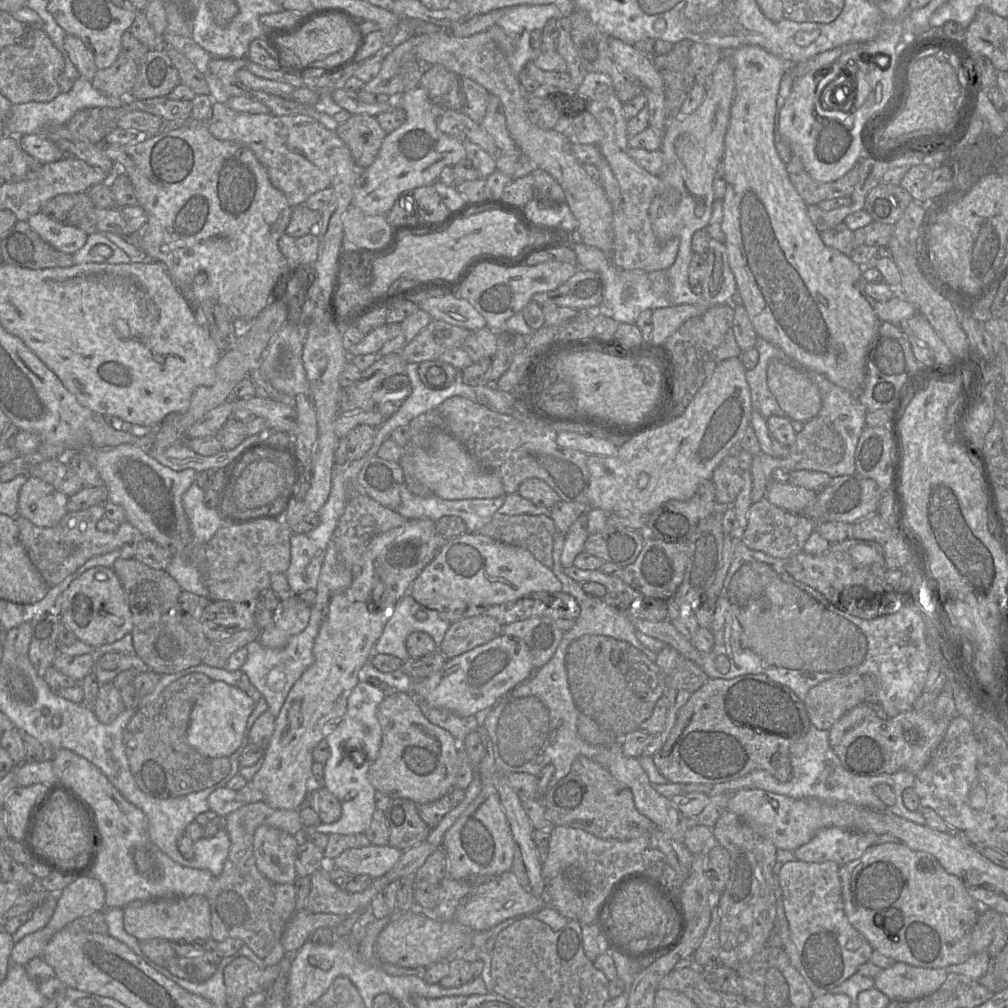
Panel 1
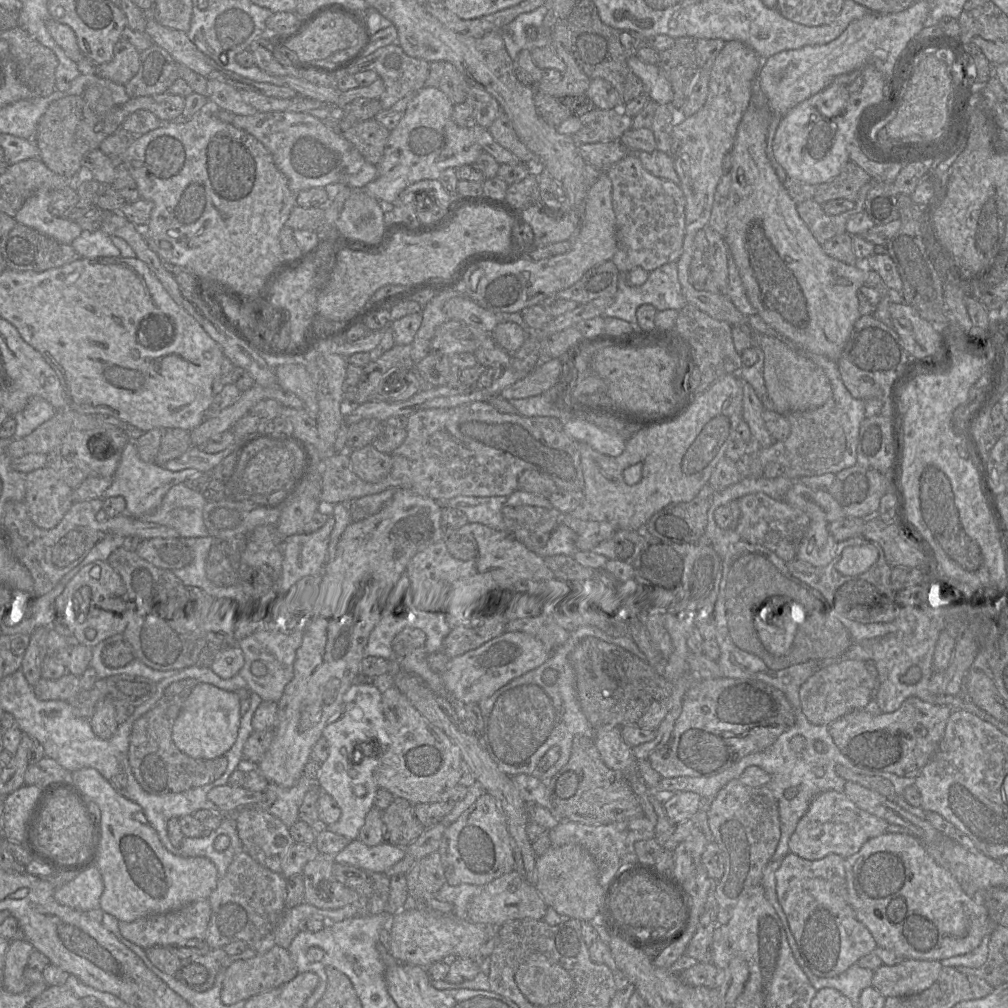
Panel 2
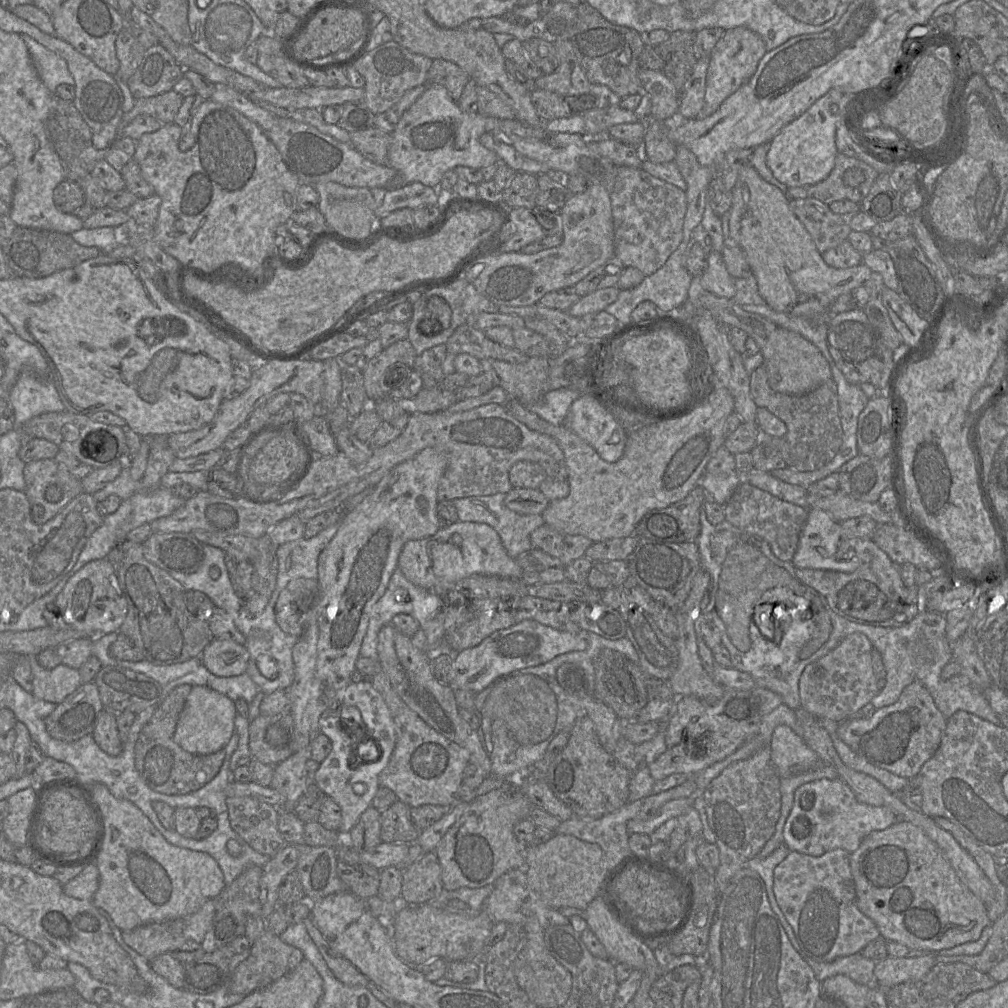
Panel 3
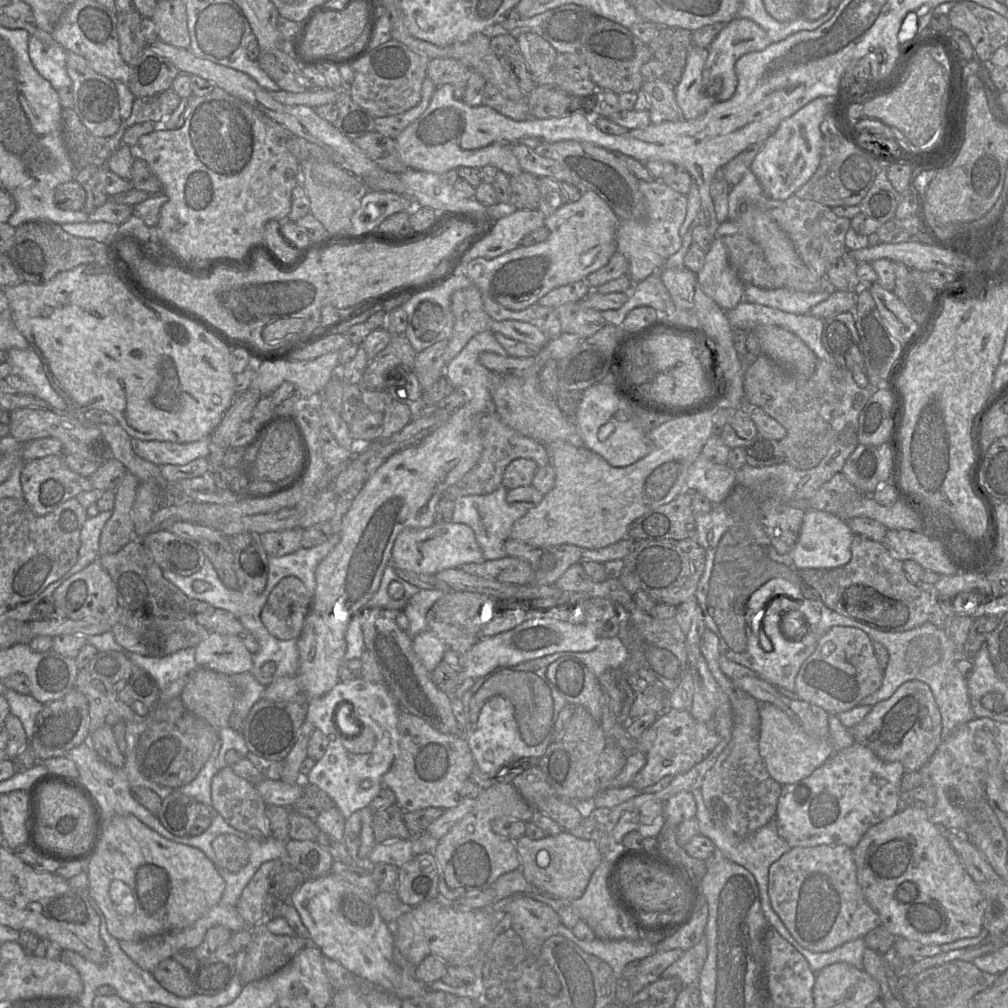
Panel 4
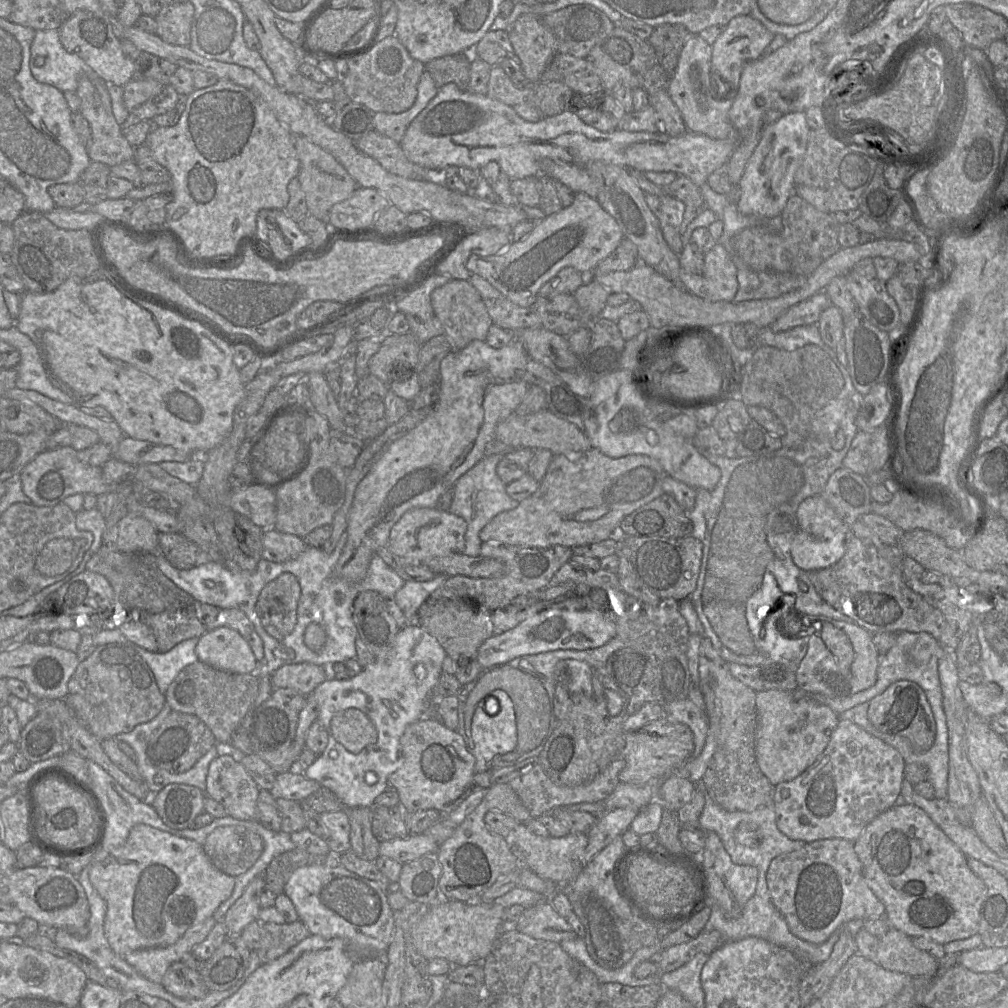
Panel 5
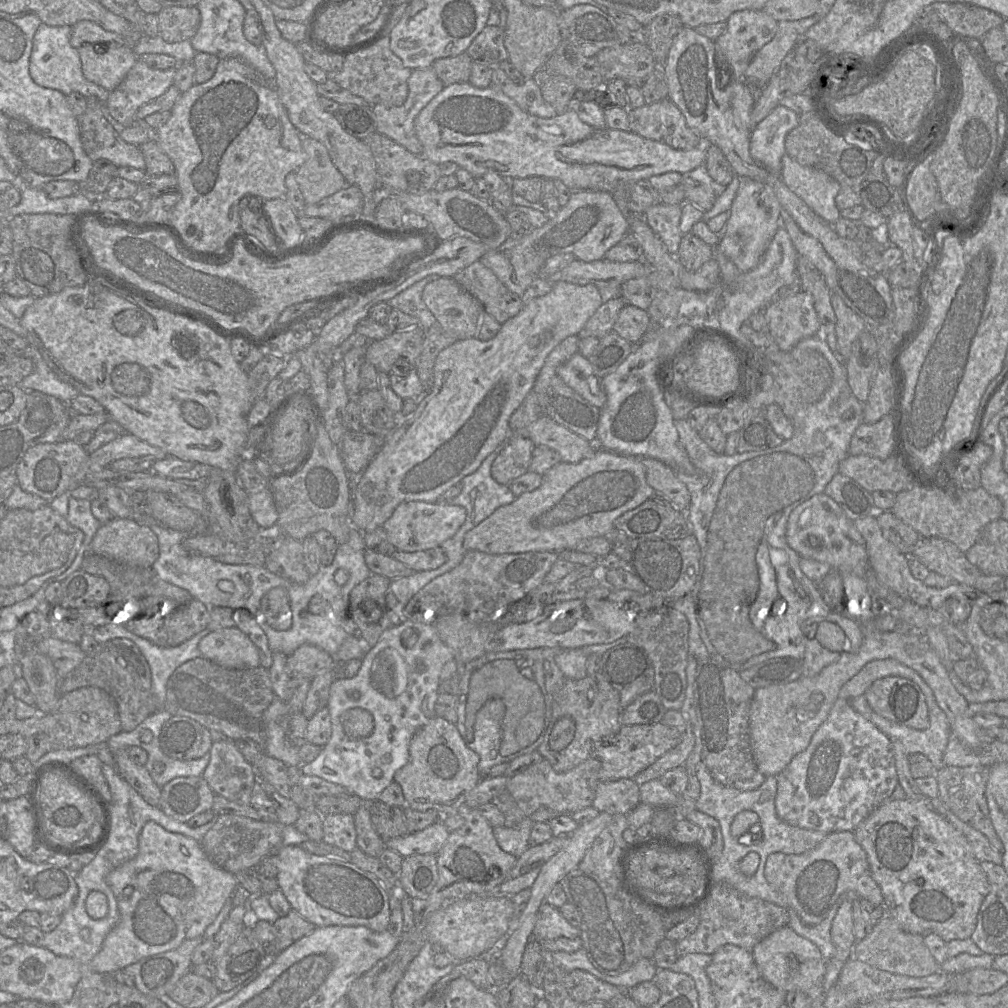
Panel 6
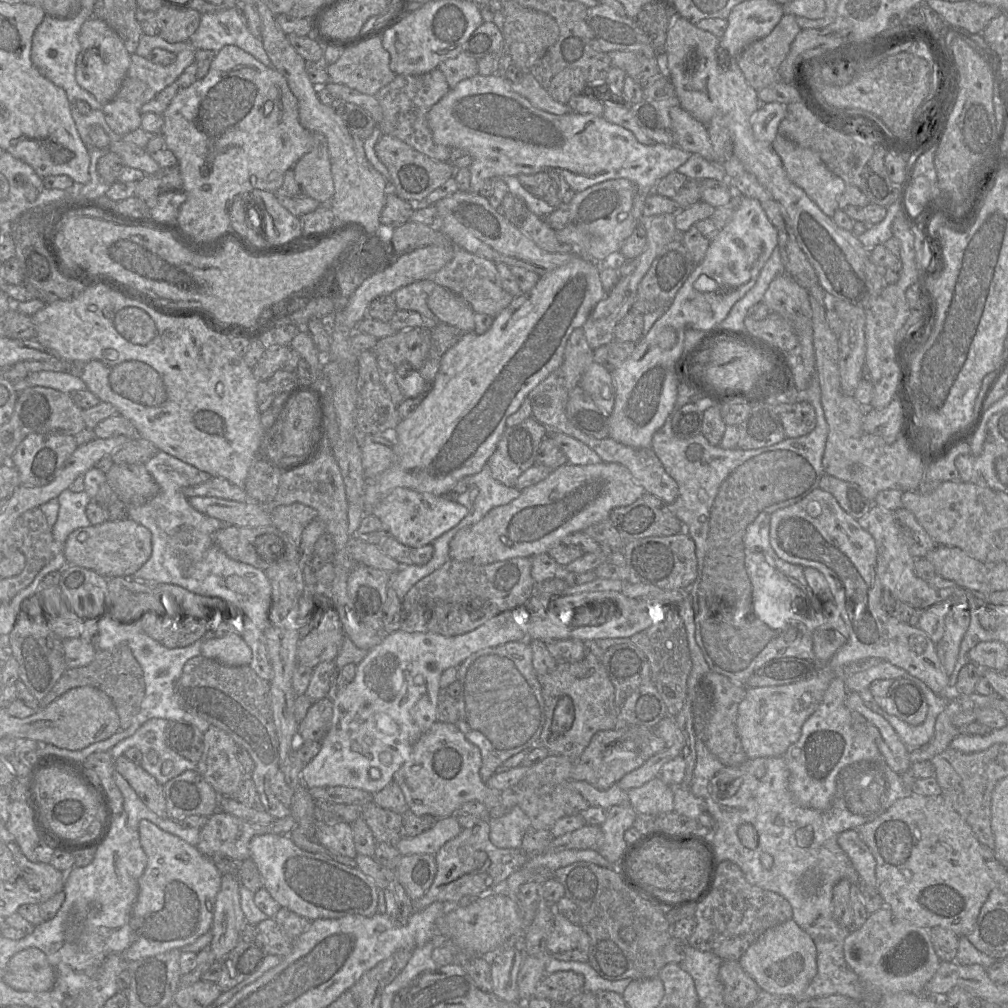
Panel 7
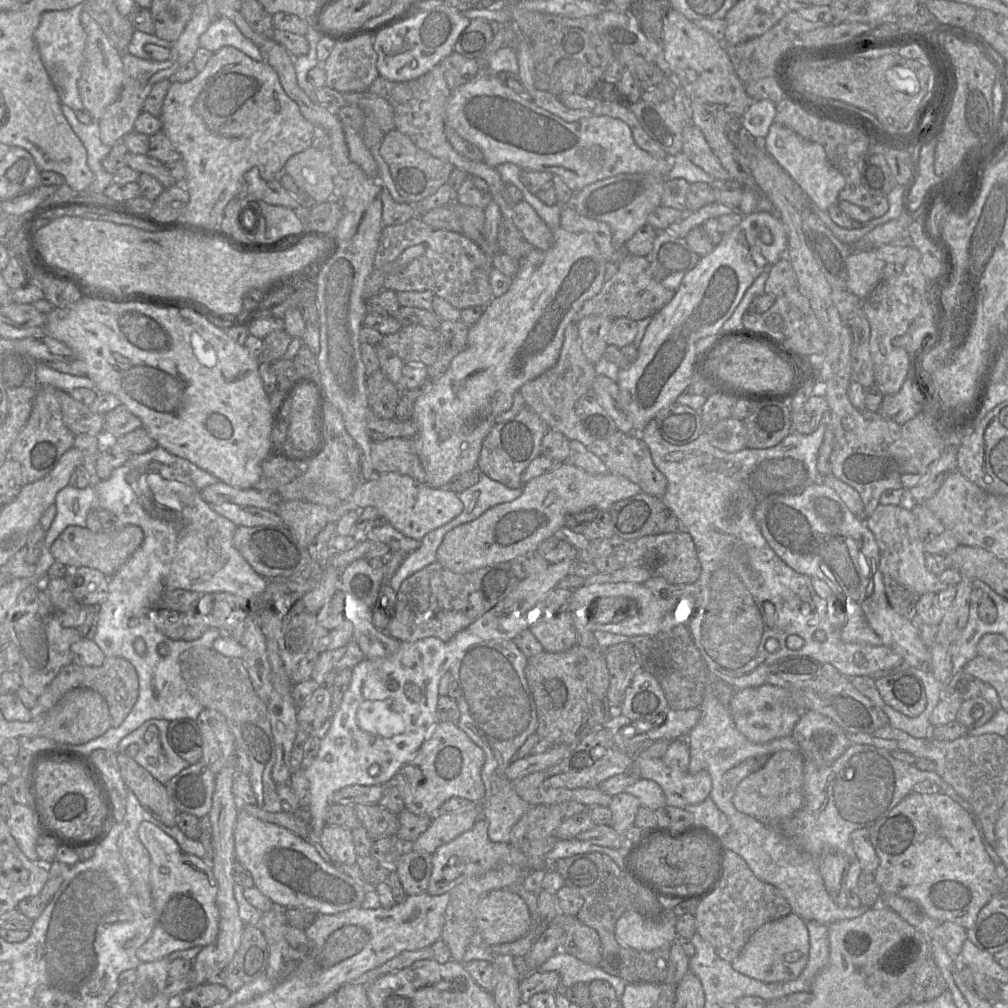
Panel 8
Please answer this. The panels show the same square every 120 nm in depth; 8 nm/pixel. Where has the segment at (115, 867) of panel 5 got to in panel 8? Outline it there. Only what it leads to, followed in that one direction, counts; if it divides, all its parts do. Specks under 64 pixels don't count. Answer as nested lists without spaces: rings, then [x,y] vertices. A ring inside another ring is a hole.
[[[142,821],[139,824],[138,836],[150,855],[149,879],[156,921],[150,938],[137,949],[137,958],[141,963],[152,962],[167,958],[169,954],[175,951],[212,944],[219,932],[219,910],[216,905],[218,885],[209,862],[182,851],[174,838],[149,821]]]

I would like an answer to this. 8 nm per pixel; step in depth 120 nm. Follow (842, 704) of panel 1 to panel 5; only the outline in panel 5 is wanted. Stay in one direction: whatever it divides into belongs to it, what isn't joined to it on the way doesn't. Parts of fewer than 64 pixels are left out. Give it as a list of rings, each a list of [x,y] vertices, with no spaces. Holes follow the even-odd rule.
[[[828,618],[825,621],[814,621],[808,626],[807,632],[804,632],[803,635],[808,637],[808,643],[807,652],[795,672],[798,688],[831,698],[846,698],[875,685],[880,654],[873,643],[872,634],[866,629],[844,621]],[[823,623],[831,623],[848,636],[854,651],[854,658],[850,665],[841,664],[838,658],[824,644],[820,637]]]

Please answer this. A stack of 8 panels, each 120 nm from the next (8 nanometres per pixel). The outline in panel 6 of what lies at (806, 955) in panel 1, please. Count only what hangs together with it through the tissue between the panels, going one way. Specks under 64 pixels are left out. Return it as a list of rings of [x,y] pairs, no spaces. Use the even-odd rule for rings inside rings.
[[[851,831],[830,833],[815,848],[803,854],[770,854],[766,859],[764,876],[786,901],[788,909],[792,909],[808,926],[821,923],[834,906],[838,908],[850,895],[875,905],[884,905],[881,889],[872,878],[866,852]]]

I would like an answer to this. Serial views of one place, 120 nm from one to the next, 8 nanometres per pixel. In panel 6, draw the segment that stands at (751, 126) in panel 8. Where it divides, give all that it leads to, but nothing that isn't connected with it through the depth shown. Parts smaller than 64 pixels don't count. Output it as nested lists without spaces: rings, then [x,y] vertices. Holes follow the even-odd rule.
[[[779,105],[757,124],[750,135],[752,158],[771,174],[780,176],[781,159],[786,154],[787,134],[799,124],[799,115]]]

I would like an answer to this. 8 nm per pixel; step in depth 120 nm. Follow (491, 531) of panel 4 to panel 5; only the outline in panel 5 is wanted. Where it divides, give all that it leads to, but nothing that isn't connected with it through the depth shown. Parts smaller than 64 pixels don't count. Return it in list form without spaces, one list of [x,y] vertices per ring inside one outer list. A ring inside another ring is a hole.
[[[501,454],[485,456],[475,467],[463,475],[454,485],[455,497],[449,511],[462,517],[468,524],[465,534],[465,547],[462,554],[480,556],[482,541],[480,531],[498,514],[512,510],[519,505],[519,501],[511,498],[506,490],[507,485],[497,474],[497,465],[502,459]]]

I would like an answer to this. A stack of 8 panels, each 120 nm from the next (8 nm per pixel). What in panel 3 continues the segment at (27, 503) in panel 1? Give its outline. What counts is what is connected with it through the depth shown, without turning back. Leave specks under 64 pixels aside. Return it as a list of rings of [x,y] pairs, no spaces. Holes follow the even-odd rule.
[[[55,459],[26,463],[25,494],[35,523],[44,524],[55,517],[72,499],[83,492],[81,479],[72,475]]]

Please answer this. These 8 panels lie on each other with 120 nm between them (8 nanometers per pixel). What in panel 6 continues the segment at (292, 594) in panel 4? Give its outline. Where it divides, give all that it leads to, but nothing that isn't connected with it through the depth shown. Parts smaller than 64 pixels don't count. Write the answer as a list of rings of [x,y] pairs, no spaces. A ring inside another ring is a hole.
[[[272,588],[260,600],[260,609],[267,624],[277,631],[288,630],[292,625],[292,613],[287,592]]]

